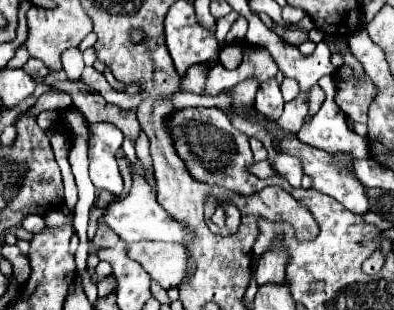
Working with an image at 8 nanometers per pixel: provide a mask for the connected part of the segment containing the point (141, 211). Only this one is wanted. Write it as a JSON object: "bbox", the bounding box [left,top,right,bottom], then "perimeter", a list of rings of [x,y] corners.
{"bbox":[97,163,191,243],"perimeter":[[[141,163],[135,165],[135,177],[133,177],[133,187],[131,187],[129,195],[123,201],[111,203],[105,209],[105,213],[97,219],[97,223],[103,223],[109,229],[113,229],[119,235],[119,239],[123,239],[125,243],[131,243],[131,241],[175,241],[175,243],[187,243],[191,239],[191,231],[185,225],[173,221],[165,213],[165,209],[157,203],[155,195],[151,193],[149,183],[143,179]]]}

